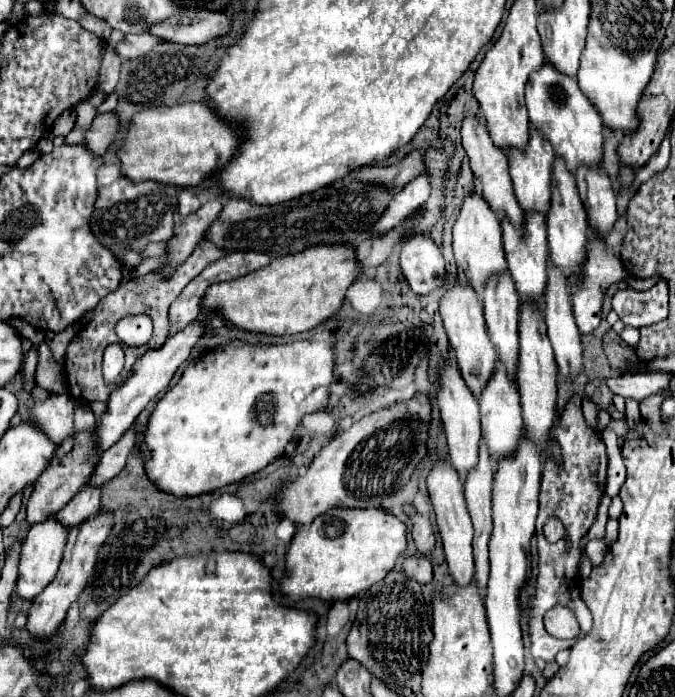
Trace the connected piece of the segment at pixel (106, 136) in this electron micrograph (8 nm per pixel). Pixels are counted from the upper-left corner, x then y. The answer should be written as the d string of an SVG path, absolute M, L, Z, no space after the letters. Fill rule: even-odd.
M97 114L85 132L83 144L97 156L105 154L107 148L117 140L117 118L113 114Z

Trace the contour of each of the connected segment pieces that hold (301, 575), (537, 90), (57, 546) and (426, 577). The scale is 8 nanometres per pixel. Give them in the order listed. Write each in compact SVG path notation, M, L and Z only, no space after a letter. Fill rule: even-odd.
M381 508L327 510L325 514L315 518L309 526L303 526L295 532L285 554L285 576L281 578L279 588L293 602L299 602L303 598L319 598L327 602L351 600L353 596L357 596L363 590L369 590L375 582L387 576L387 572L393 568L399 554L403 554L407 548L405 534L407 534L405 524Z
M549 62L541 70L533 72L525 90L529 122L541 130L543 136L553 144L553 150L567 162L567 168L575 172L577 166L599 166L603 160L603 122L597 108L585 98L575 78L557 72Z
M47 518L45 522L33 524L29 528L29 534L21 548L21 558L19 558L19 576L17 576L17 588L15 588L17 598L33 600L55 578L63 556L65 540L67 540L67 530L55 518Z
M413 554L413 556L407 556L405 562L403 562L403 568L405 568L405 574L409 578L415 578L419 584L427 584L431 582L433 578L433 572L431 572L431 562L425 554Z

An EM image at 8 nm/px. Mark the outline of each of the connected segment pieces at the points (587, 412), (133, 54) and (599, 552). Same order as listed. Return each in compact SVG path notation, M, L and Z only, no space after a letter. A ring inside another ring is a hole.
M583 396L583 416L591 428L597 430L597 406L591 402L589 396Z
M127 34L117 46L115 46L115 52L119 54L119 58L123 60L131 60L131 58L139 58L143 54L147 54L153 46L157 46L161 40L159 38L153 38L151 34Z
M589 540L587 548L585 548L585 554L587 554L587 558L589 558L593 564L601 564L605 552L607 552L607 546L605 546L603 540Z

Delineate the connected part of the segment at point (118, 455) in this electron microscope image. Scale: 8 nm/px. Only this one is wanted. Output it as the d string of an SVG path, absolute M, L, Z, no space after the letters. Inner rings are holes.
M131 428L113 448L109 448L99 460L97 460L97 466L89 478L89 486L103 486L105 482L109 482L111 478L115 478L123 466L125 466L125 460L129 456L129 452L133 450L133 444L135 444L135 430Z

